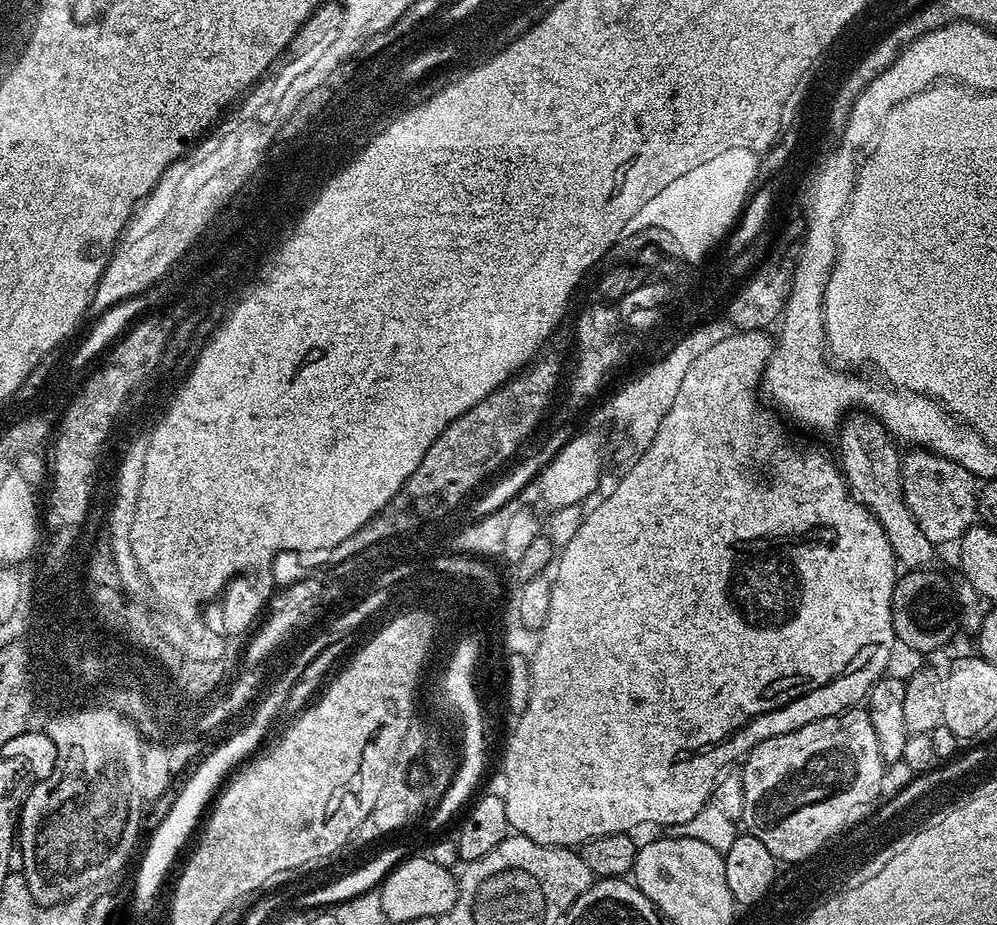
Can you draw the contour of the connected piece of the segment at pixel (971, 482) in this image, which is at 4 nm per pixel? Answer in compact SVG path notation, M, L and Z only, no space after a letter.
M912 450L903 457L900 477L904 487L906 506L914 514L922 534L930 538L933 546L949 540L959 540L966 529L978 520L976 498L978 495L977 477L970 474L962 465L927 450Z

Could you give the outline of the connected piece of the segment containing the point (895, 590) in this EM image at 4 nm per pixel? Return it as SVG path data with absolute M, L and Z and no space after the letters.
M931 567L913 568L895 577L892 586L892 625L897 641L923 654L939 653L947 649L958 628L958 601L953 585L944 581L940 572Z

